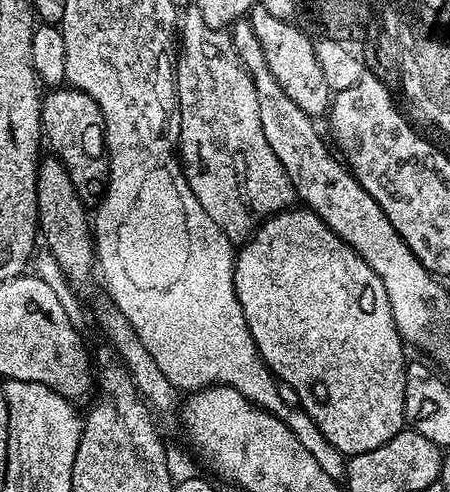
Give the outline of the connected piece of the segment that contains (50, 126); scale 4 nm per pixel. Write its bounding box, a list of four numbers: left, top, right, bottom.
[41,88,109,200]

